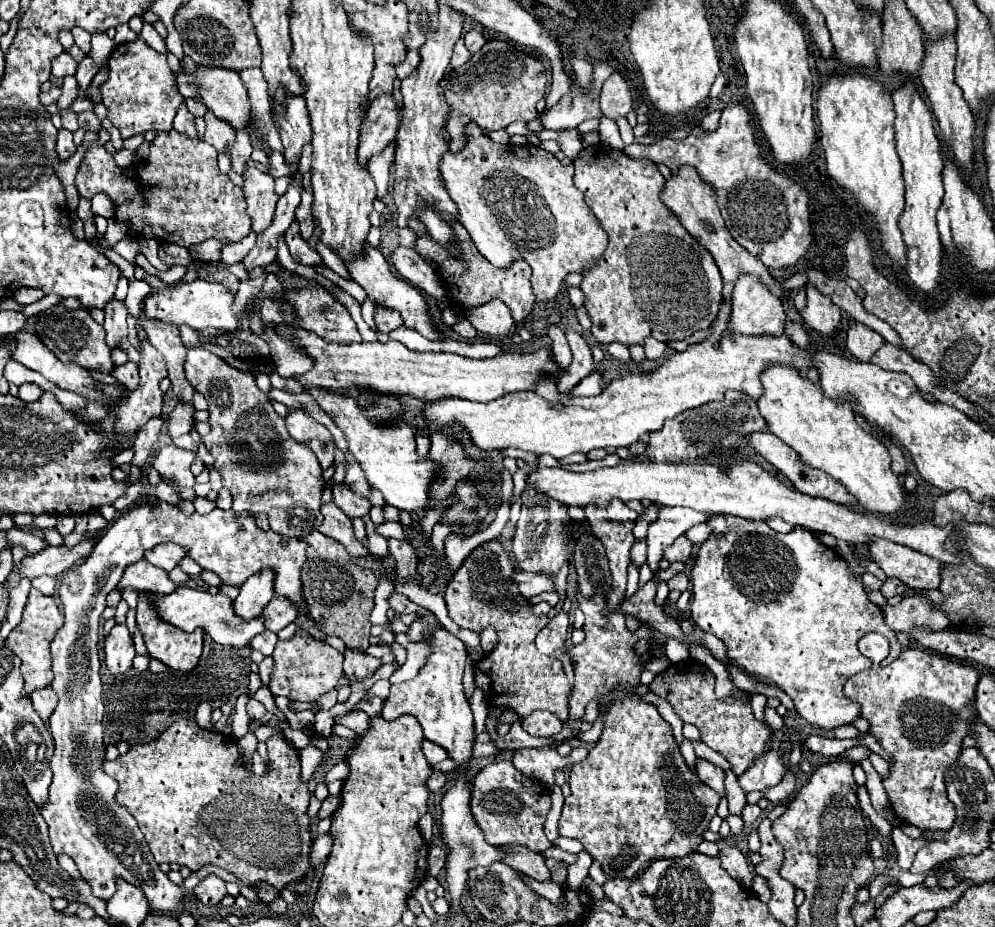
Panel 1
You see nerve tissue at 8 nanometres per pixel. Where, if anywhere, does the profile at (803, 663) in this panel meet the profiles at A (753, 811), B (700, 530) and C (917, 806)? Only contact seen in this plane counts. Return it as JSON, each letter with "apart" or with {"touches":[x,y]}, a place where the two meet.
{"A":"apart","B":{"touches":[709,533]},"C":{"touches":[844,686]}}

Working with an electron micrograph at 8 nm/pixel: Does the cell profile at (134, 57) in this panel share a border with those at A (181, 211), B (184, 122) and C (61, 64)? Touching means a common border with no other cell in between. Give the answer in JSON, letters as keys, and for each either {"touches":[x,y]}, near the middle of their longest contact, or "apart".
{"A":{"touches":[164,130]},"B":{"touches":[175,113]},"C":"apart"}

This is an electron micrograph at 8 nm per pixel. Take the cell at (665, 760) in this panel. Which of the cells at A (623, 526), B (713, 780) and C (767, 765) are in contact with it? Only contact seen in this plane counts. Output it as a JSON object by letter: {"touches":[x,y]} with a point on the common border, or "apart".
{"A":{"touches":[607,605]},"B":{"touches":[706,784]},"C":"apart"}

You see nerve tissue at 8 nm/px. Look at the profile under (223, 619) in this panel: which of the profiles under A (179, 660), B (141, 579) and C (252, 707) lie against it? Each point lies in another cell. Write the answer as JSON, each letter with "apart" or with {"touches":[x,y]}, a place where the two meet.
{"A":{"touches":[172,624]},"B":{"touches":[164,594]},"C":"apart"}

